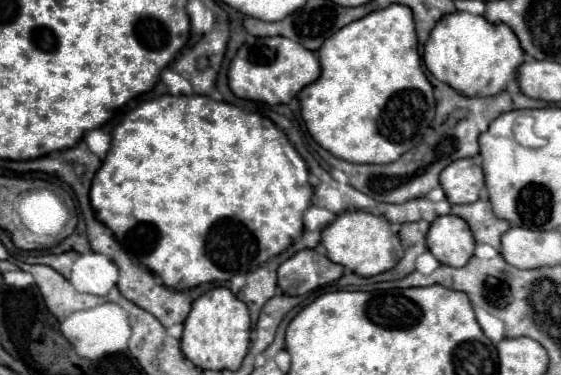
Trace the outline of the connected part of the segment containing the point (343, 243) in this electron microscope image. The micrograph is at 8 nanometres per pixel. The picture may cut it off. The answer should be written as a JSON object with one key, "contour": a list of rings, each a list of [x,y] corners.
{"contour":[[[347,210],[321,232],[321,242],[327,248],[327,258],[353,270],[359,276],[375,276],[391,270],[403,256],[399,236],[391,230],[391,224],[383,216],[375,216],[365,210]]]}

